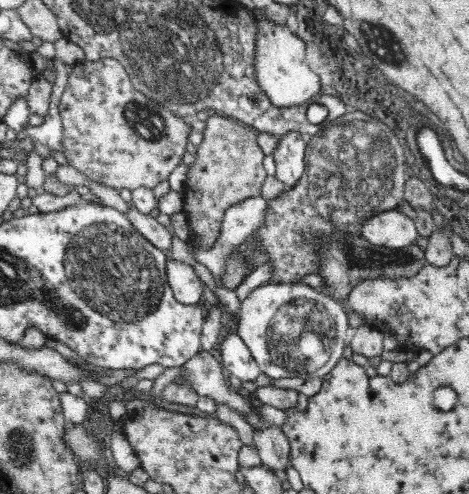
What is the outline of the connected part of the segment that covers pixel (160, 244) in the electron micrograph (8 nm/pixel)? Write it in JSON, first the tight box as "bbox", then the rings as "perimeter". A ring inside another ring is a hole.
{"bbox":[126,209,172,251],"perimeter":[[[130,209],[126,214],[131,224],[148,240],[155,248],[162,251],[171,250],[172,232],[167,230],[158,222],[157,218],[153,218],[150,214],[144,214],[136,209]]]}

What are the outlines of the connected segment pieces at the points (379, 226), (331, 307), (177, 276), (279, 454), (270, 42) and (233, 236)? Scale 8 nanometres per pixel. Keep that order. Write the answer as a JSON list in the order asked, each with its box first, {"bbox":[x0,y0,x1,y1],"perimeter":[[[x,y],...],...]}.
[{"bbox":[361,210,420,249],"perimeter":[[[392,210],[369,219],[361,228],[361,236],[375,246],[404,249],[417,243],[420,235],[408,216]]]},{"bbox":[237,282,347,378],"perimeter":[[[300,282],[266,283],[241,301],[237,333],[256,360],[262,373],[270,378],[295,376],[323,378],[344,356],[347,311],[342,302]]]},{"bbox":[166,260,202,305],"perimeter":[[[168,260],[166,264],[166,277],[169,286],[175,294],[176,301],[185,305],[198,305],[202,298],[201,280],[192,266]]]},{"bbox":[253,426,292,471],"perimeter":[[[280,426],[253,429],[253,444],[264,465],[283,471],[292,467],[289,459],[291,444]]]},{"bbox":[251,10,320,108],"perimeter":[[[251,10],[257,33],[253,48],[253,70],[258,86],[263,89],[272,104],[280,108],[310,103],[312,96],[320,94],[320,77],[304,61],[306,42],[298,38],[284,25],[272,23],[260,10]]]},{"bbox":[187,194,268,286],"perimeter":[[[261,194],[257,197],[242,199],[230,206],[230,208],[226,210],[226,213],[224,213],[222,228],[220,228],[220,236],[218,236],[218,240],[214,242],[214,246],[212,246],[210,250],[193,248],[187,243],[194,261],[208,268],[218,286],[224,286],[223,277],[227,270],[227,261],[235,254],[236,248],[264,224],[264,220],[266,220],[266,210],[268,210],[267,200],[264,199]]]}]

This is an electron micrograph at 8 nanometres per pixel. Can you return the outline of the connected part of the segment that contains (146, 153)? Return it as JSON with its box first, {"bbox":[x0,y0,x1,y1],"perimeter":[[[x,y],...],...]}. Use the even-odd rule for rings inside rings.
{"bbox":[57,57,190,190],"perimeter":[[[112,57],[100,60],[82,60],[70,66],[68,80],[57,106],[62,119],[64,156],[67,164],[85,174],[90,180],[115,189],[134,190],[146,187],[153,189],[156,184],[168,181],[168,176],[186,154],[190,124],[164,104],[152,99],[132,85],[132,79],[124,65]]]}

